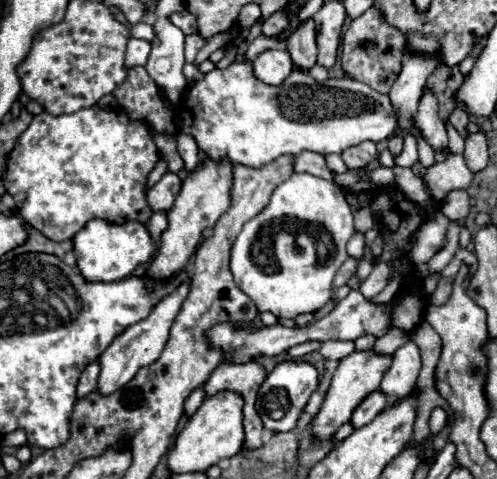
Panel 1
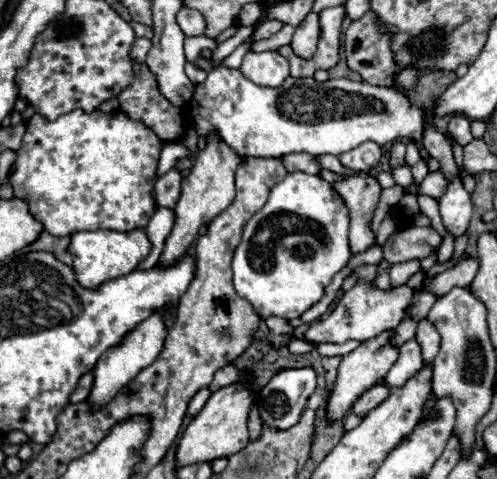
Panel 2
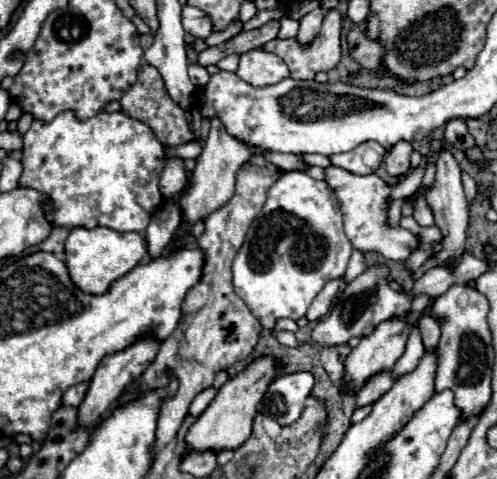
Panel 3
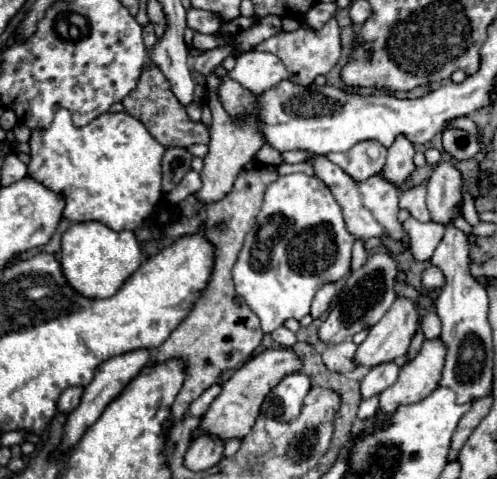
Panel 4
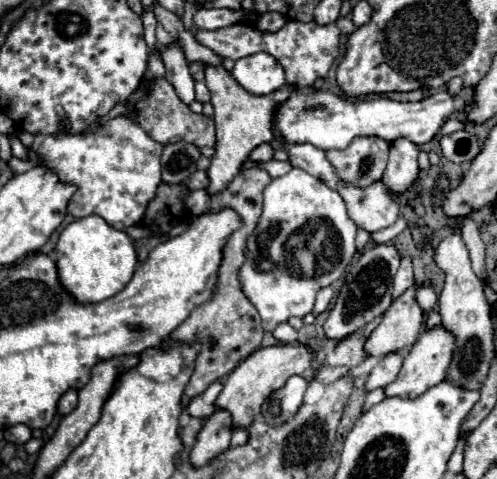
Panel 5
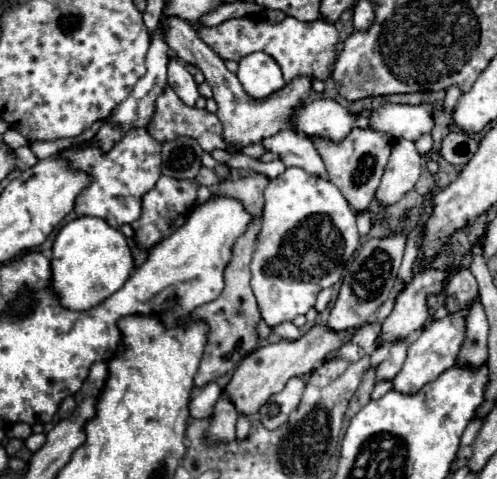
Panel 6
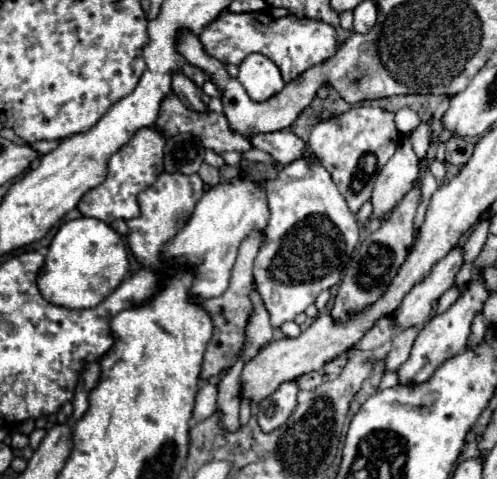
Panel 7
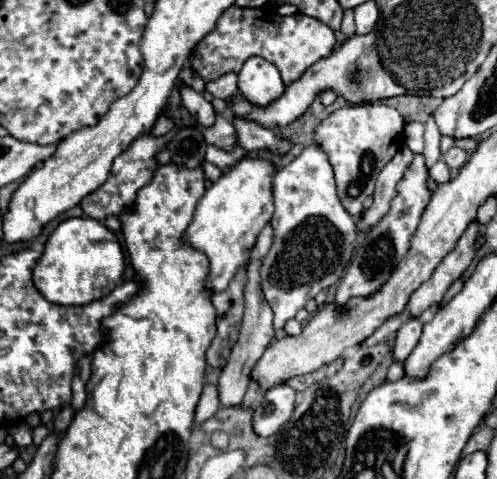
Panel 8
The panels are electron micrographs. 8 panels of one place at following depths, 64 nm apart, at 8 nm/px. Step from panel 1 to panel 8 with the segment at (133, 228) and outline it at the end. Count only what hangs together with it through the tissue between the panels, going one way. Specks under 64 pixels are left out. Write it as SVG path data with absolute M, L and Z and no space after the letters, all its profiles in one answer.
M68 218L58 224L48 238L44 254L34 268L34 284L48 302L86 306L112 292L120 282L124 268L124 252L114 232L94 218Z

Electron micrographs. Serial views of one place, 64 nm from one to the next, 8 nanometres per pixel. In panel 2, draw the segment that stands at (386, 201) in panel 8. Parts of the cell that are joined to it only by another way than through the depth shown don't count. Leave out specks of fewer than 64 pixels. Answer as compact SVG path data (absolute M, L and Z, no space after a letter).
M396 140L390 148L390 168L396 168L396 166L402 166L404 164L404 154L406 154L406 144Z

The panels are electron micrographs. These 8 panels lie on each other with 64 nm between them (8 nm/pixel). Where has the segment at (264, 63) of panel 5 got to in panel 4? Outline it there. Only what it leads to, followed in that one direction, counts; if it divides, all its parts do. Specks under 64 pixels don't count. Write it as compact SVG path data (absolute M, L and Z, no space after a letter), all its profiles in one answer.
M258 50L240 54L236 58L236 68L232 72L227 72L222 66L218 66L213 73L221 77L228 74L236 82L244 84L244 88L256 94L266 92L268 88L276 86L280 80L288 78L288 70L274 54Z

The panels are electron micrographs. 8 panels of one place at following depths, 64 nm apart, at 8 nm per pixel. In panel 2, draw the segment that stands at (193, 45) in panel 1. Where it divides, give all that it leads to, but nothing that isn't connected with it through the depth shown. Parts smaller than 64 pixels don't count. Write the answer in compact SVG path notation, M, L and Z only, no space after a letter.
M192 36L184 40L184 52L186 52L186 60L194 62L202 50L214 50L216 42L208 36Z

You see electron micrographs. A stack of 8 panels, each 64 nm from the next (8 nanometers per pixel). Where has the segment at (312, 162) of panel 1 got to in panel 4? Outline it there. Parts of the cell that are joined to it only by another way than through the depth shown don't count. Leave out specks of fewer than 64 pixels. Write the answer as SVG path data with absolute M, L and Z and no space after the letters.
M264 144L264 146L260 148L260 152L256 154L256 158L258 158L260 162L264 162L264 164L272 164L272 166L280 166L280 164L284 164L282 154L276 152L276 150L274 150L272 146L268 146L268 144Z

